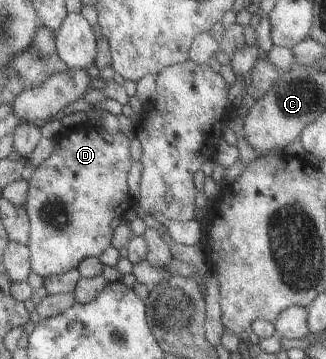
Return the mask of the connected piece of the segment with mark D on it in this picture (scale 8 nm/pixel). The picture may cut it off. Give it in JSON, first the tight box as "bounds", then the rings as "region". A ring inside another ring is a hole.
{"bounds":[22,126,133,278],"region":[[[91,126],[77,127],[61,132],[54,142],[51,155],[33,169],[22,205],[29,221],[26,246],[30,270],[42,278],[76,268],[82,259],[98,256],[107,249],[112,238],[111,221],[122,219],[133,201],[126,186],[126,175],[132,162],[128,149],[130,141],[121,132],[104,138]]]}

